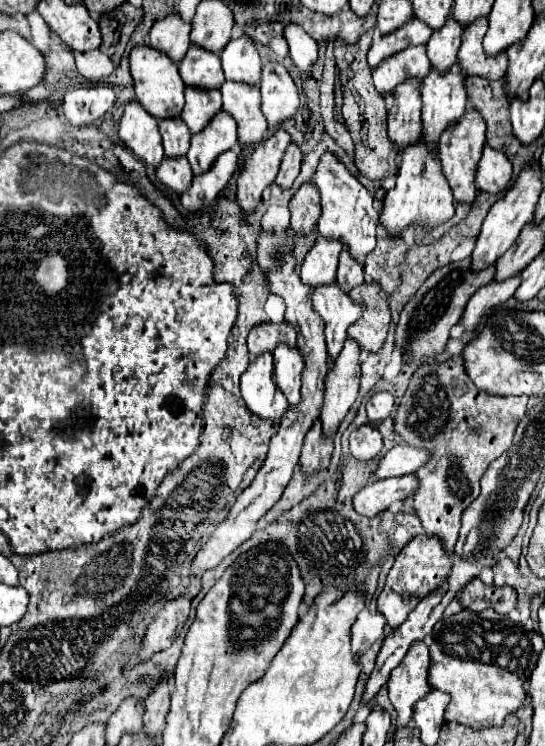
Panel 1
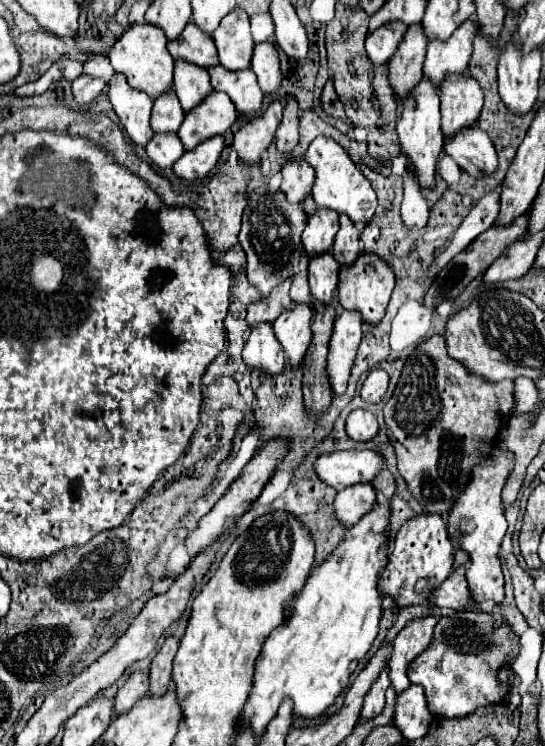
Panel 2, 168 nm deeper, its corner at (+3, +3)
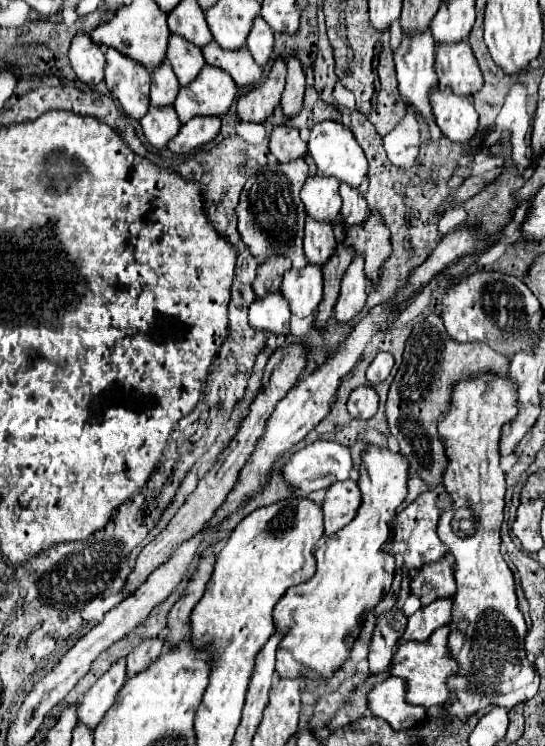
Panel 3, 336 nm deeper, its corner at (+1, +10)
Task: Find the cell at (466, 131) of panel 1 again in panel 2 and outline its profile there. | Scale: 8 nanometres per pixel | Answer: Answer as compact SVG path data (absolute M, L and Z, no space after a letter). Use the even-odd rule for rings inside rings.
M467 73L459 81L443 85L441 93L441 129L445 139L453 139L467 127L473 127L483 109L483 91L479 83Z

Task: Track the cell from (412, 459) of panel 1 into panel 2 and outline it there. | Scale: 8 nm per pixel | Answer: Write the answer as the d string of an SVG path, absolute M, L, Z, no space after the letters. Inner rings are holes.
M335 451L315 461L317 475L331 487L343 489L361 481L373 481L387 459L379 451Z

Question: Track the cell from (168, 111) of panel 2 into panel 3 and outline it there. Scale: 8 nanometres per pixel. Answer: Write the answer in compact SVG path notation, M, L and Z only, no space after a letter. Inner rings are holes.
M161 62L153 70L153 82L151 82L151 106L169 106L173 104L173 98L177 96L179 82L169 66L169 62Z

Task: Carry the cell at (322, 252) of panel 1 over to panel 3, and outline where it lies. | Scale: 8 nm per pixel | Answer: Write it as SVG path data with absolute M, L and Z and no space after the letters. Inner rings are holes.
M309 176L301 188L301 200L309 216L317 220L329 220L339 216L341 196L339 196L339 180L333 176Z

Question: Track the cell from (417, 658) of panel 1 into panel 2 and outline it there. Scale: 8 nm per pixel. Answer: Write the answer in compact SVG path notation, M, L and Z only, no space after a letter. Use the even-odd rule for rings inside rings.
M433 615L413 619L393 639L393 653L389 657L389 679L397 695L411 685L411 681L407 679L409 663L413 663L413 659L429 645L435 625L437 617Z

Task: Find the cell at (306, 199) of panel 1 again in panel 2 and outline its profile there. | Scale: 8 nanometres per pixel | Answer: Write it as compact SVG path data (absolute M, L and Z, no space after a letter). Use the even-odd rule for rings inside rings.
M289 159L289 163L283 167L283 185L281 191L285 193L287 201L301 203L311 193L315 185L315 171L311 165L307 165L305 159Z

